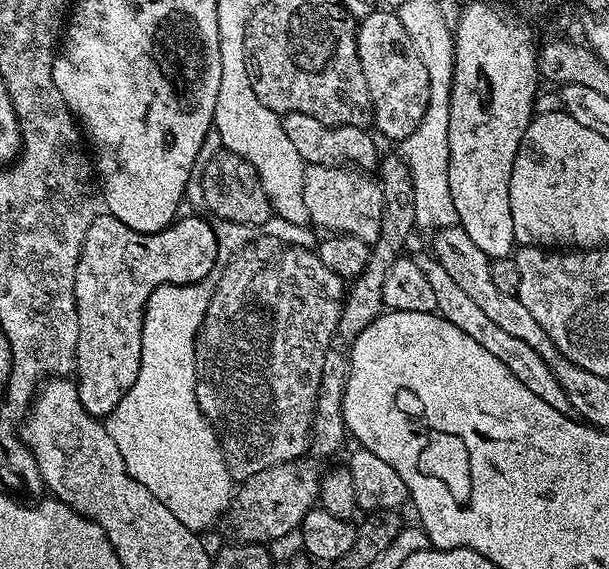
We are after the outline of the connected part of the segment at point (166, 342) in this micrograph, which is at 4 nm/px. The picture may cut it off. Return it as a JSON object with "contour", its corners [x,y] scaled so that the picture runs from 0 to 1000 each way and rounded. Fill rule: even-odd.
{"contour":[[[340,496],[327,497],[274,497],[246,522],[236,538],[233,564],[233,634],[227,649],[227,663],[220,677],[194,705],[194,712],[174,731],[174,749],[181,768],[187,768],[187,782],[194,782],[194,796],[200,796],[200,810],[207,810],[212,835],[240,852],[305,930],[323,937],[335,931],[376,896],[384,875],[384,844],[371,824],[371,810],[365,803],[361,772],[355,756],[342,745],[328,724],[322,703],[322,591],[338,557],[342,531],[348,520],[348,504]]]}

